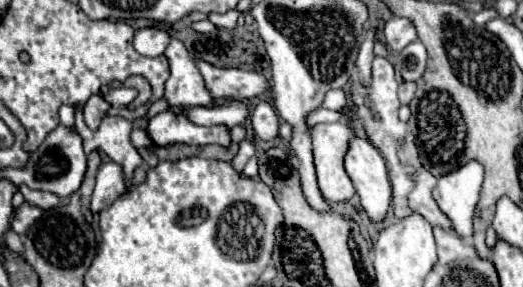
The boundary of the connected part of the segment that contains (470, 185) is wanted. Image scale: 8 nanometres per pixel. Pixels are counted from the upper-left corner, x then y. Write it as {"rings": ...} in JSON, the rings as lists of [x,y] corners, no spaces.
{"rings":[[[469,162],[459,170],[441,176],[433,188],[433,198],[441,212],[449,216],[453,232],[461,238],[473,234],[473,214],[479,202],[479,190],[483,184],[483,166]]]}

